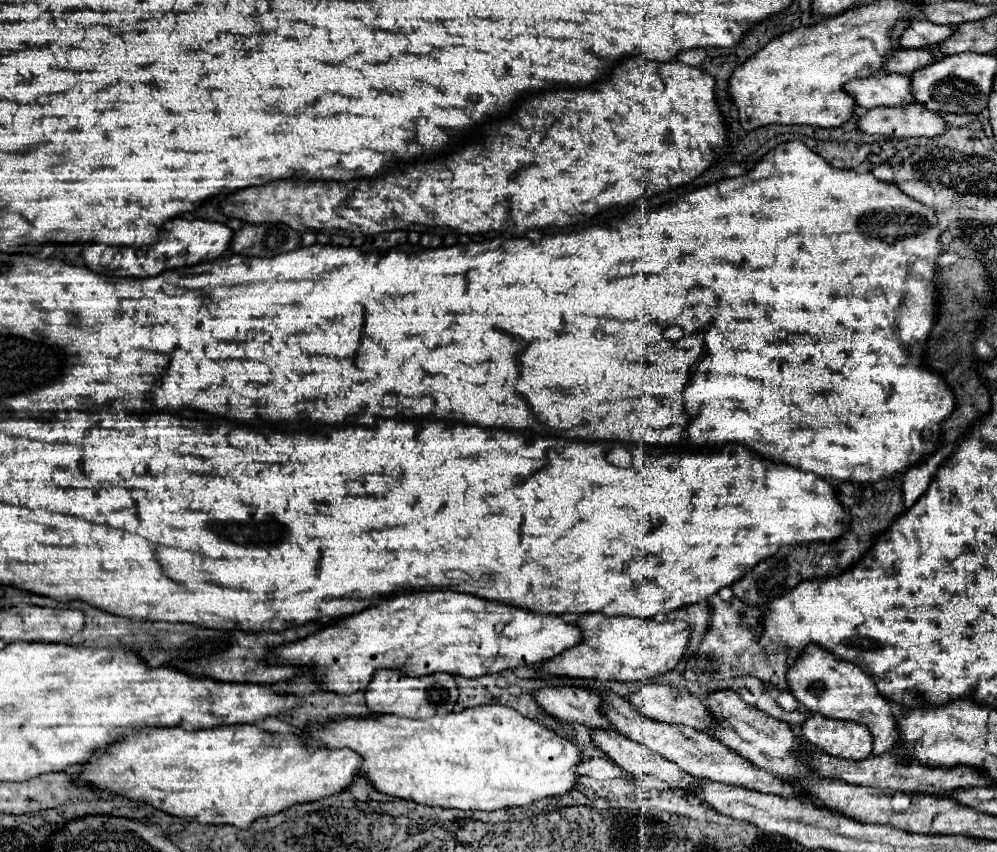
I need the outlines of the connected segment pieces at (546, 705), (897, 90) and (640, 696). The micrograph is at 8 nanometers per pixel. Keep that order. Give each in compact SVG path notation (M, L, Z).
M543 686L533 692L535 702L553 718L579 722L587 728L611 728L599 706L601 698L573 686Z
M877 74L871 78L851 80L845 86L851 92L859 106L871 110L879 106L905 106L907 102L915 102L911 96L911 76L903 74Z
M645 684L629 696L629 702L647 718L667 724L685 724L705 732L713 722L703 702L683 686Z

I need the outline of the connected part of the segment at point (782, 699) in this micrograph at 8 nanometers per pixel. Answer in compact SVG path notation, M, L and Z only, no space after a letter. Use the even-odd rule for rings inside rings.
M783 692L783 694L777 698L777 704L779 704L783 710L787 710L787 712L795 712L795 710L799 708L799 702L793 698L791 692Z

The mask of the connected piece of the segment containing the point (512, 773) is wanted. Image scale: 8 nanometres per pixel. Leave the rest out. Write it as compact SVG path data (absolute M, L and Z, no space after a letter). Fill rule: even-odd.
M477 706L477 708L465 708L463 712L451 712L445 716L435 716L435 718L427 718L427 720L413 720L413 718L405 718L405 716L395 716L395 714L381 714L379 718L341 718L329 724L315 724L311 728L307 728L305 732L311 734L311 744L315 746L323 746L323 748L343 748L349 746L351 750L359 752L363 756L363 766L361 766L361 774L365 774L365 778L383 794L389 796L397 796L403 800L413 800L417 804L427 804L427 806L441 806L441 808L459 808L459 810L499 810L499 808L511 808L511 806L529 806L535 800L541 798L551 798L551 796L565 796L567 792L571 792L579 780L579 774L573 770L573 766L583 762L583 754L579 750L579 746L565 738L555 734L551 728L547 728L545 724L539 724L537 720L525 718L523 714L519 714L517 710L509 708L509 706Z

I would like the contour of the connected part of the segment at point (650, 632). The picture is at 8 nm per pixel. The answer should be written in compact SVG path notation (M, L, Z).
M585 614L577 620L577 624L583 630L583 642L565 650L561 656L547 660L543 674L569 676L569 678L595 678L595 680L623 680L623 682L649 680L649 678L671 672L683 660L687 644L691 640L691 632L693 632L693 626L683 620L657 624L655 620L641 620L641 618L631 618L631 616L609 618L603 614Z

